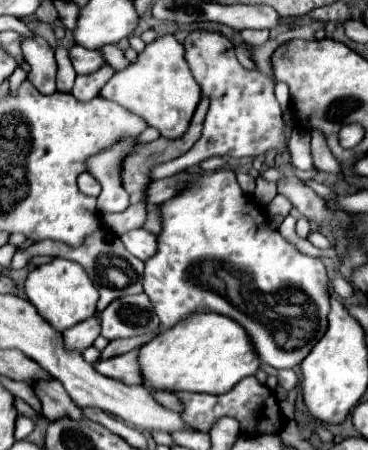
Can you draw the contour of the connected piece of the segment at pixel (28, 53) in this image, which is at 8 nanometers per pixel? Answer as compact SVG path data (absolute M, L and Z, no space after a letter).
M40 36L26 38L22 42L22 52L24 60L30 64L28 80L34 84L34 88L42 94L56 92L56 60L48 42Z

